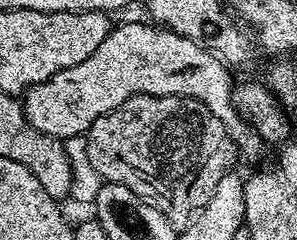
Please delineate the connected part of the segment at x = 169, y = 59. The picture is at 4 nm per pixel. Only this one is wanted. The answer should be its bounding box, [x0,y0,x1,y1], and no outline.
[23,21,263,159]

